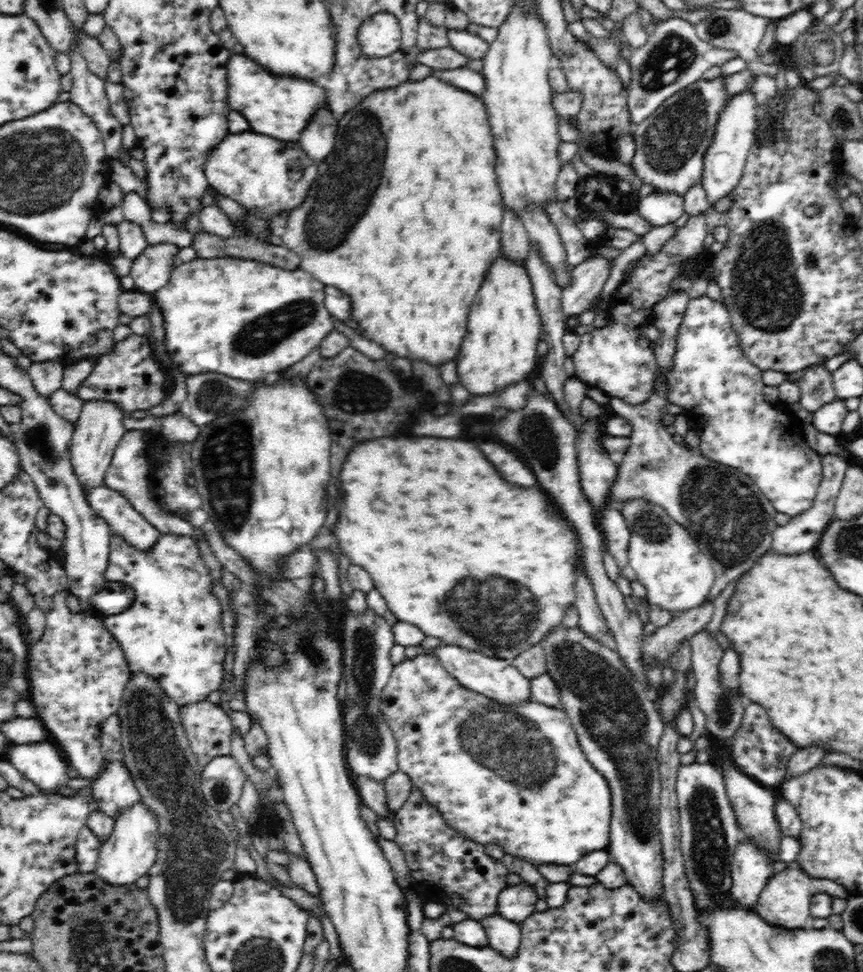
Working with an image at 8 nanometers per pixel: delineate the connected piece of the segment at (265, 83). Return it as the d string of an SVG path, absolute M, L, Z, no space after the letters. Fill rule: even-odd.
M233 53L228 59L227 80L227 100L228 104L232 104L232 110L240 112L250 122L252 132L260 132L278 140L296 142L312 114L328 107L326 91L320 86L310 80L273 75L253 60L248 60L246 54Z

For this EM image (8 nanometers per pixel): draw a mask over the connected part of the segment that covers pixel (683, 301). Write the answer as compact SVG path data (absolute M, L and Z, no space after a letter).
M674 290L654 306L652 323L659 330L657 342L652 342L653 353L659 364L669 363L676 344L677 329L680 328L690 298L690 291Z

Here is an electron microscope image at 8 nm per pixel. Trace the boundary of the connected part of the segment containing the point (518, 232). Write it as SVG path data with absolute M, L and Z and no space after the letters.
M508 207L504 209L504 218L501 225L501 252L506 259L512 259L514 263L525 264L531 244L529 236L521 223L516 219Z

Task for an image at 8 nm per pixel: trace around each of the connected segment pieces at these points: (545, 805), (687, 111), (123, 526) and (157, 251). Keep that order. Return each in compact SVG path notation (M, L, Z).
M419 653L411 659L393 667L390 678L381 693L382 709L386 713L387 723L394 732L398 745L397 763L400 772L407 774L413 785L422 789L423 796L430 803L434 803L444 816L445 822L450 823L456 831L464 833L466 837L484 844L498 844L500 850L505 854L517 856L527 860L534 866L540 864L573 865L578 858L587 855L594 850L607 848L611 834L612 801L611 789L607 784L603 773L595 768L595 765L587 759L579 744L579 737L568 718L567 713L562 709L546 706L532 699L519 703L500 703L478 692L472 691L460 684L440 662L434 653Z
M726 77L712 81L698 80L661 102L652 114L634 125L636 151L629 164L643 183L651 184L655 194L682 195L700 184L707 148L714 142L720 116L728 107L732 94L724 89Z
M100 486L86 493L91 509L136 549L148 550L160 534L130 503L129 500L108 486Z
M169 242L146 246L144 252L132 260L129 275L134 280L135 290L152 294L168 284L179 250Z

